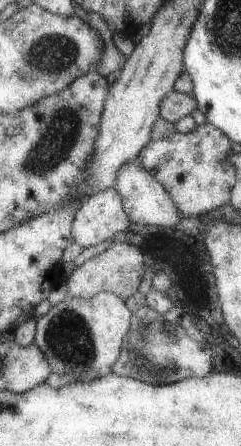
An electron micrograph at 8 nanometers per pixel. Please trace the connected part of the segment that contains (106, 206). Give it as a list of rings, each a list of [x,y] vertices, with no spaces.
[[[106,187],[86,198],[78,206],[71,222],[73,242],[83,249],[103,240],[110,240],[116,232],[128,226],[127,214],[122,210],[119,193]]]

